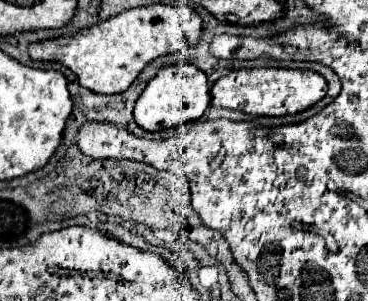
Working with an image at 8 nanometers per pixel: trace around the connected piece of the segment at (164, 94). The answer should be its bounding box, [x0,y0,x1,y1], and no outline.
[135,63,211,131]

